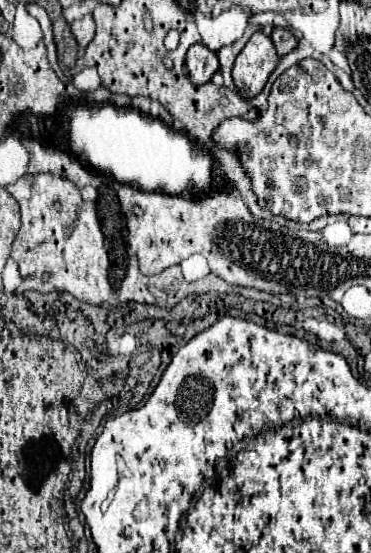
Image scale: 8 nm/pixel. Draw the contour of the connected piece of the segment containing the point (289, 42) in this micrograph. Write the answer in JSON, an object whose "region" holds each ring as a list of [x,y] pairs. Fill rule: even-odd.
{"region":[[[273,28],[271,40],[273,40],[273,44],[275,44],[275,48],[277,48],[277,54],[279,54],[279,56],[289,54],[289,52],[297,46],[295,36],[293,36],[293,34],[291,34],[291,30],[287,30],[287,28]]]}

